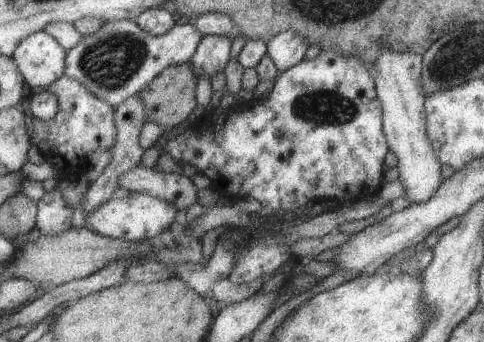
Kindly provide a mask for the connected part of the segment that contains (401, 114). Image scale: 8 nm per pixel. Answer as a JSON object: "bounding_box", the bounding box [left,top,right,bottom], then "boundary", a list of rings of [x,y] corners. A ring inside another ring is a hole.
{"bounding_box":[373,48,441,204],"boundary":[[[381,48],[373,69],[377,74],[374,86],[382,107],[382,130],[388,149],[395,154],[397,180],[403,186],[402,197],[411,204],[427,201],[441,183],[440,161],[437,159],[426,134],[424,91],[420,82],[421,57],[409,52],[392,52]]]}

